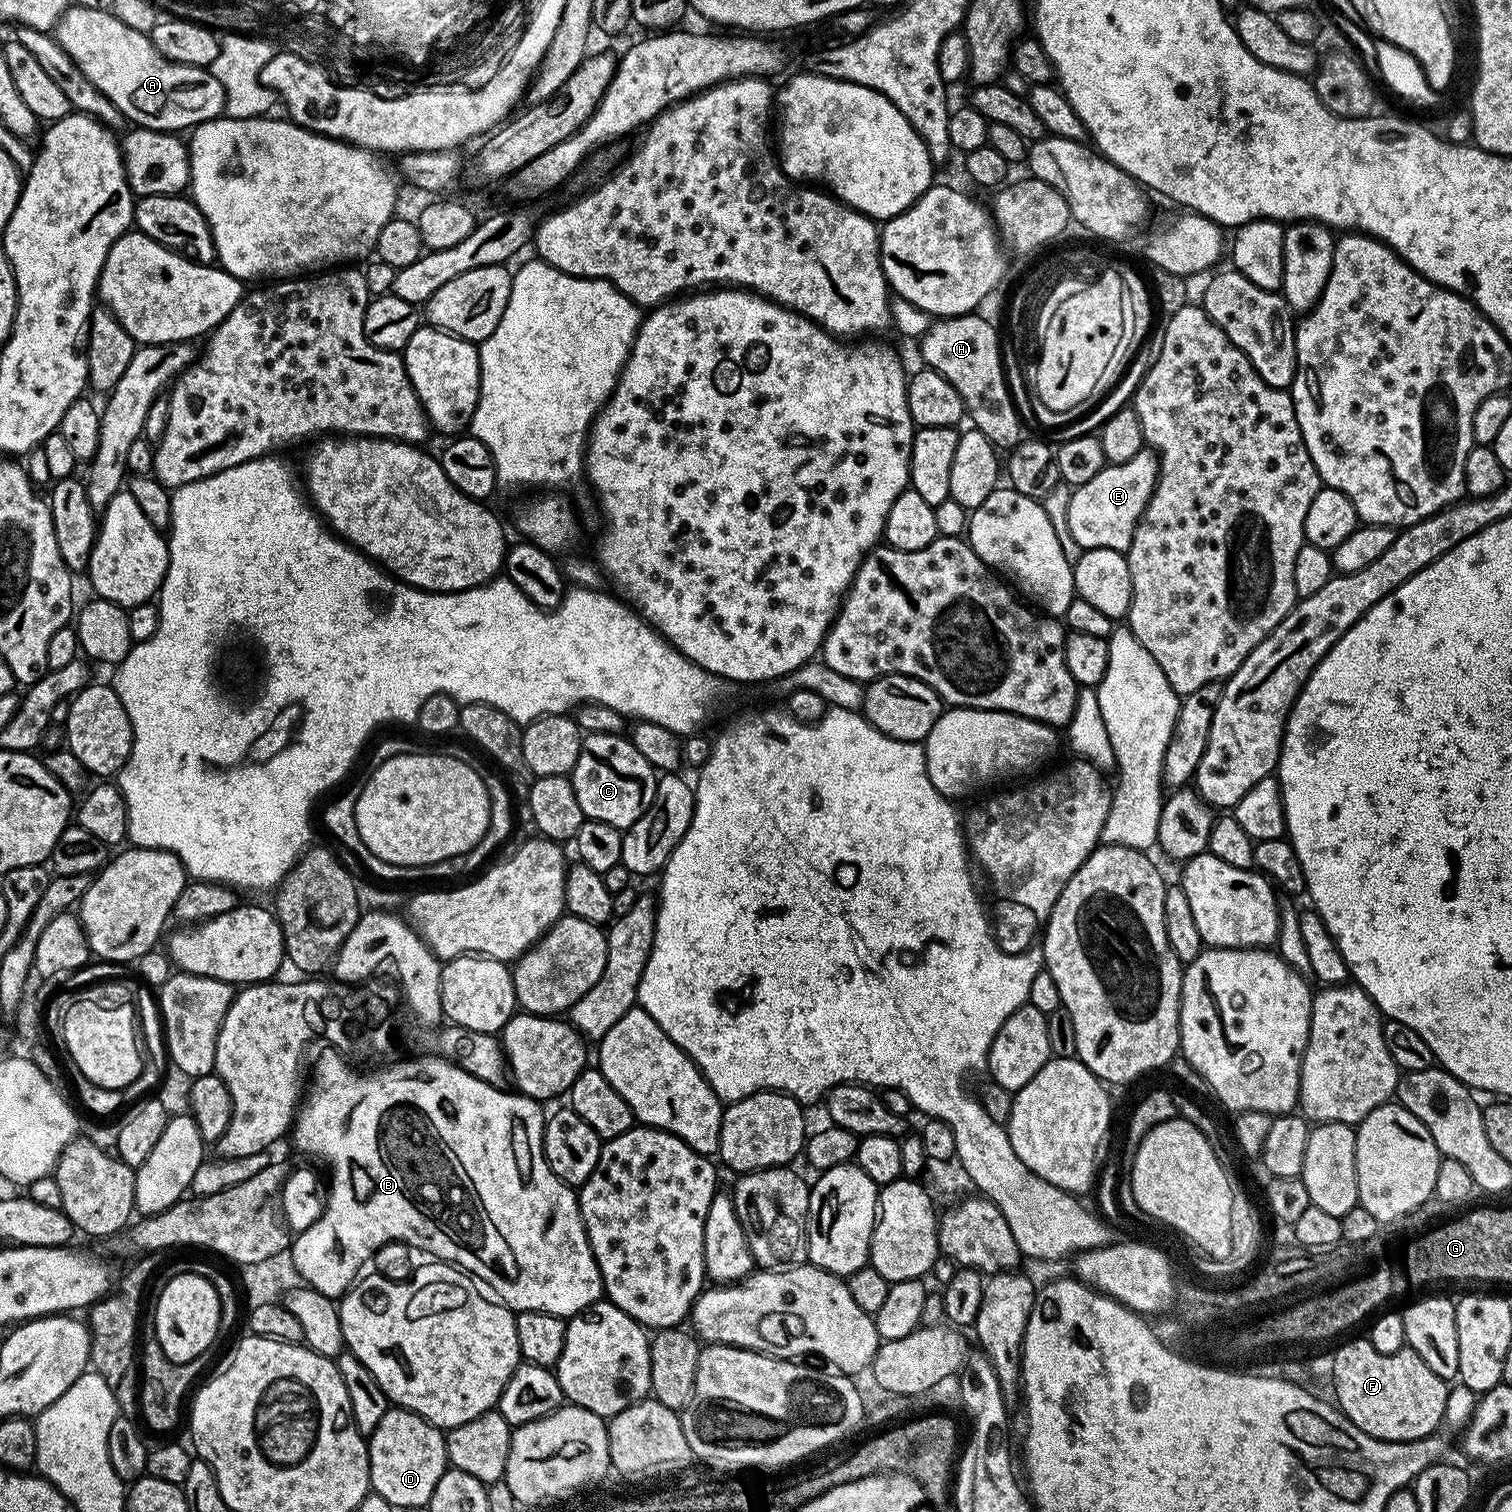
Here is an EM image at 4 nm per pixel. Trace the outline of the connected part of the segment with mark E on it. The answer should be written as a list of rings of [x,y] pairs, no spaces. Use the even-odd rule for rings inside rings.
[[[1145,450],[1134,454],[1130,462],[1108,464],[1090,482],[1079,485],[1070,498],[1068,521],[1070,534],[1081,550],[1105,548],[1127,553],[1134,530],[1156,489],[1160,461],[1155,452]]]

